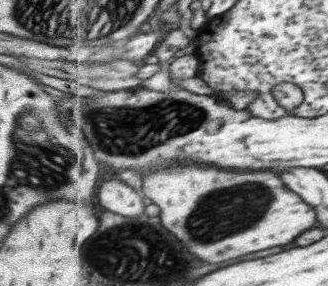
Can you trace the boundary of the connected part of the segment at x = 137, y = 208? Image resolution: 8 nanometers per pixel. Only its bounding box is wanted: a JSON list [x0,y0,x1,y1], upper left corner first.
[97,178,145,218]

